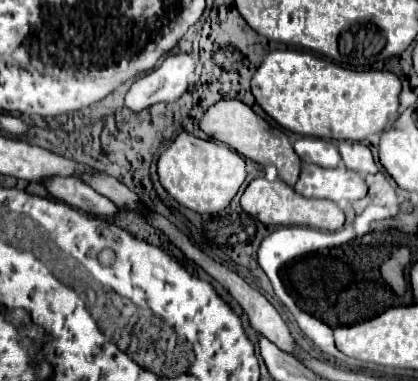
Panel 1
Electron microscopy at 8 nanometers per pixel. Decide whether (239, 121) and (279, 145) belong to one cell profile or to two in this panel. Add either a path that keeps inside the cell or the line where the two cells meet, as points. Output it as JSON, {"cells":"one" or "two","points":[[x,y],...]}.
{"cells":"one","points":[[260,129]]}

